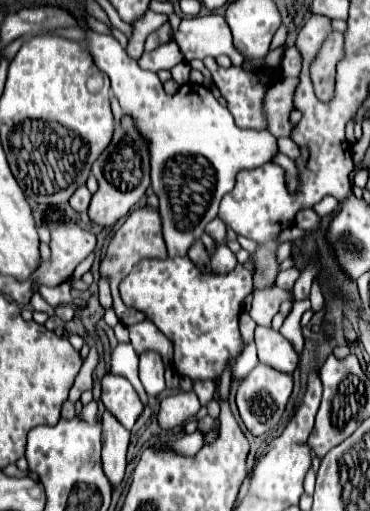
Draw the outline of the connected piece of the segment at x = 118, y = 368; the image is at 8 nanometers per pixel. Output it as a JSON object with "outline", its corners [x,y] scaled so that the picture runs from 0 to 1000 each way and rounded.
{"outline":[[[322,669],[316,681],[311,681],[305,693],[300,693],[300,728],[305,728],[305,732],[322,732],[322,736],[332,736],[332,740],[343,740],[343,744],[359,751],[359,759],[370,763],[378,783],[389,793],[397,793],[403,779],[400,773],[392,771],[392,763],[386,763],[381,744],[376,744],[370,708],[376,708],[376,705],[370,705],[370,689],[365,689],[365,681],[354,677],[354,669]]]}

